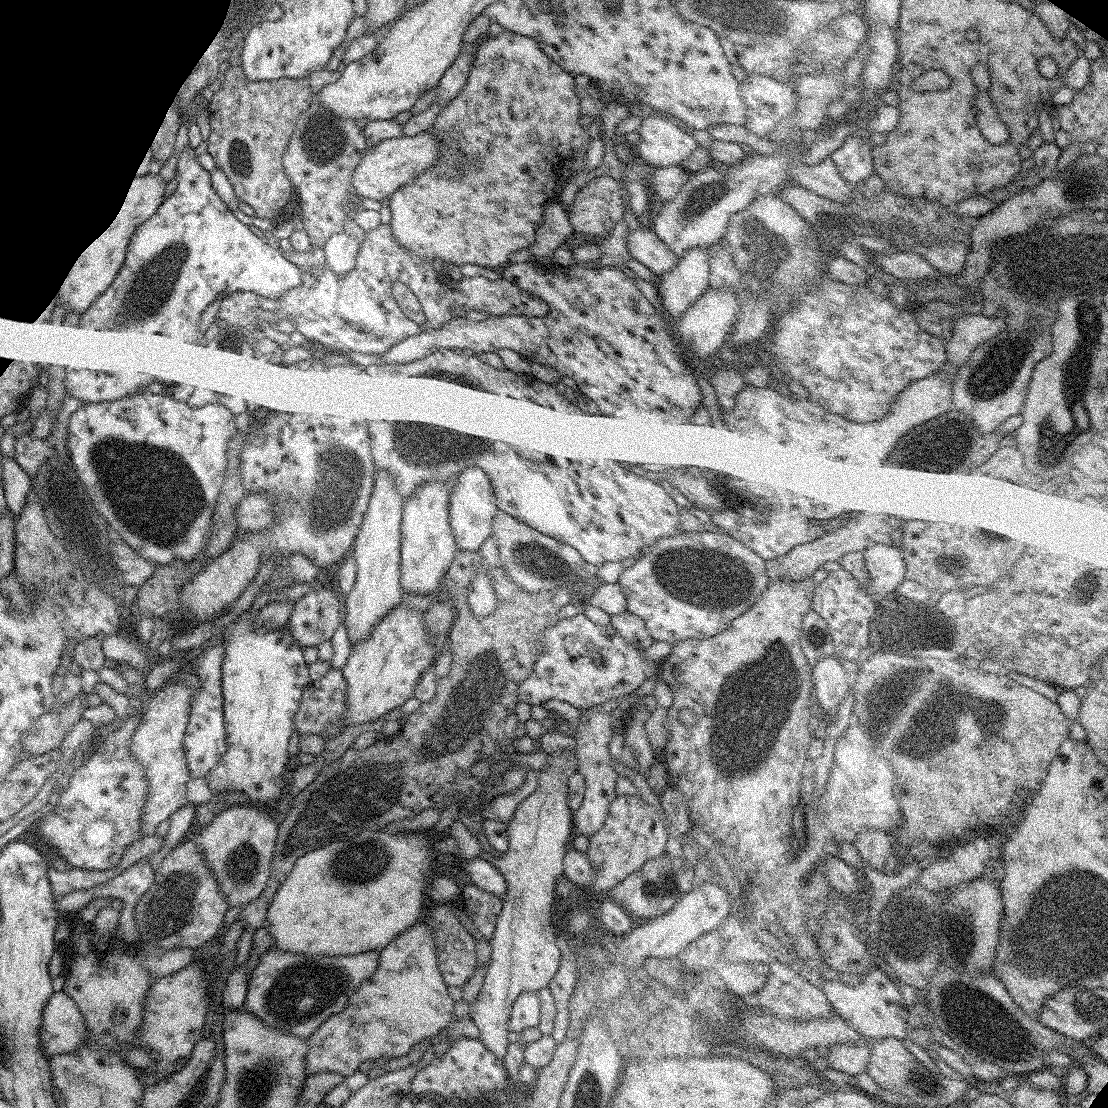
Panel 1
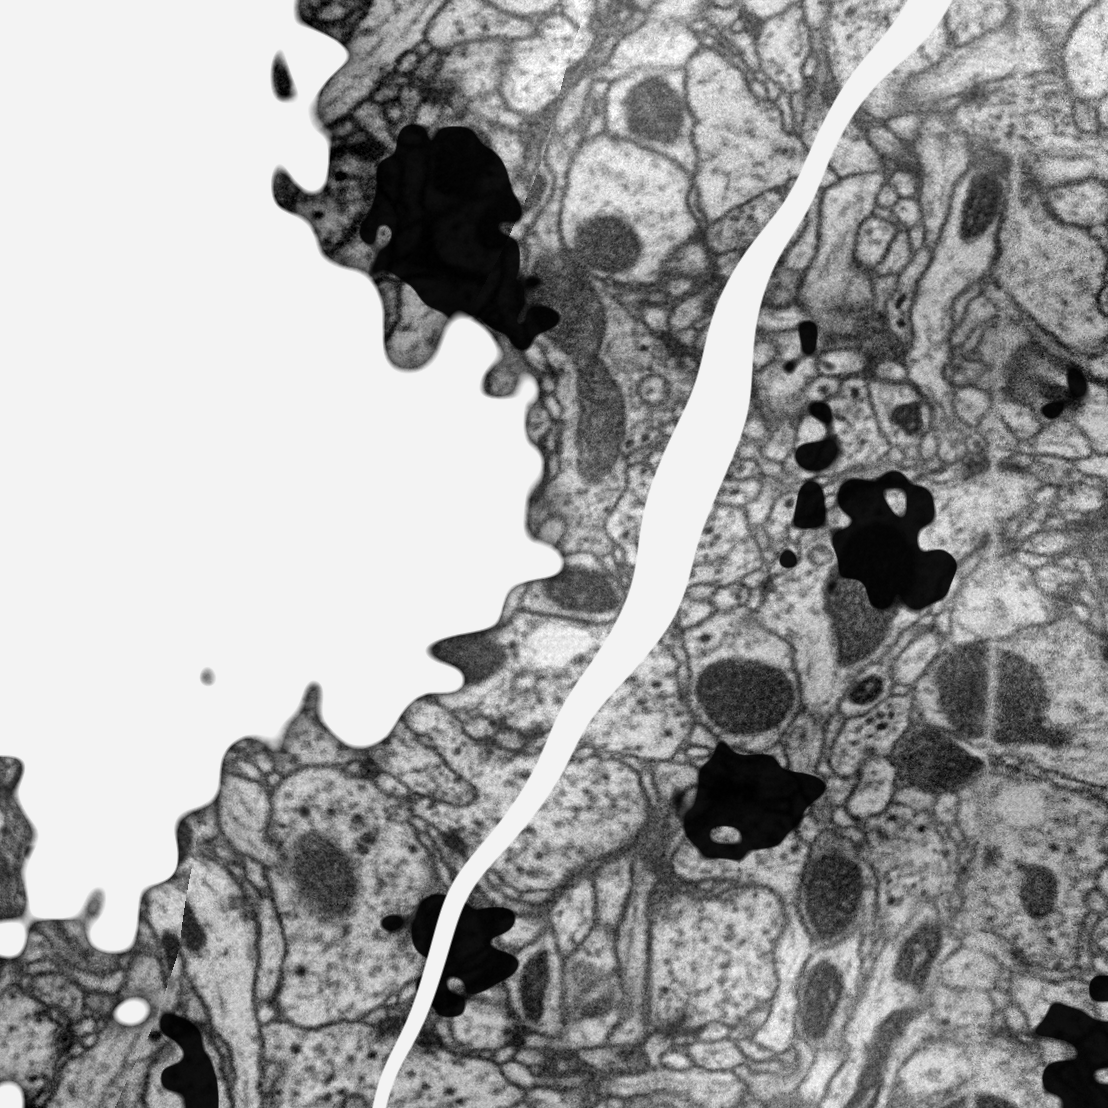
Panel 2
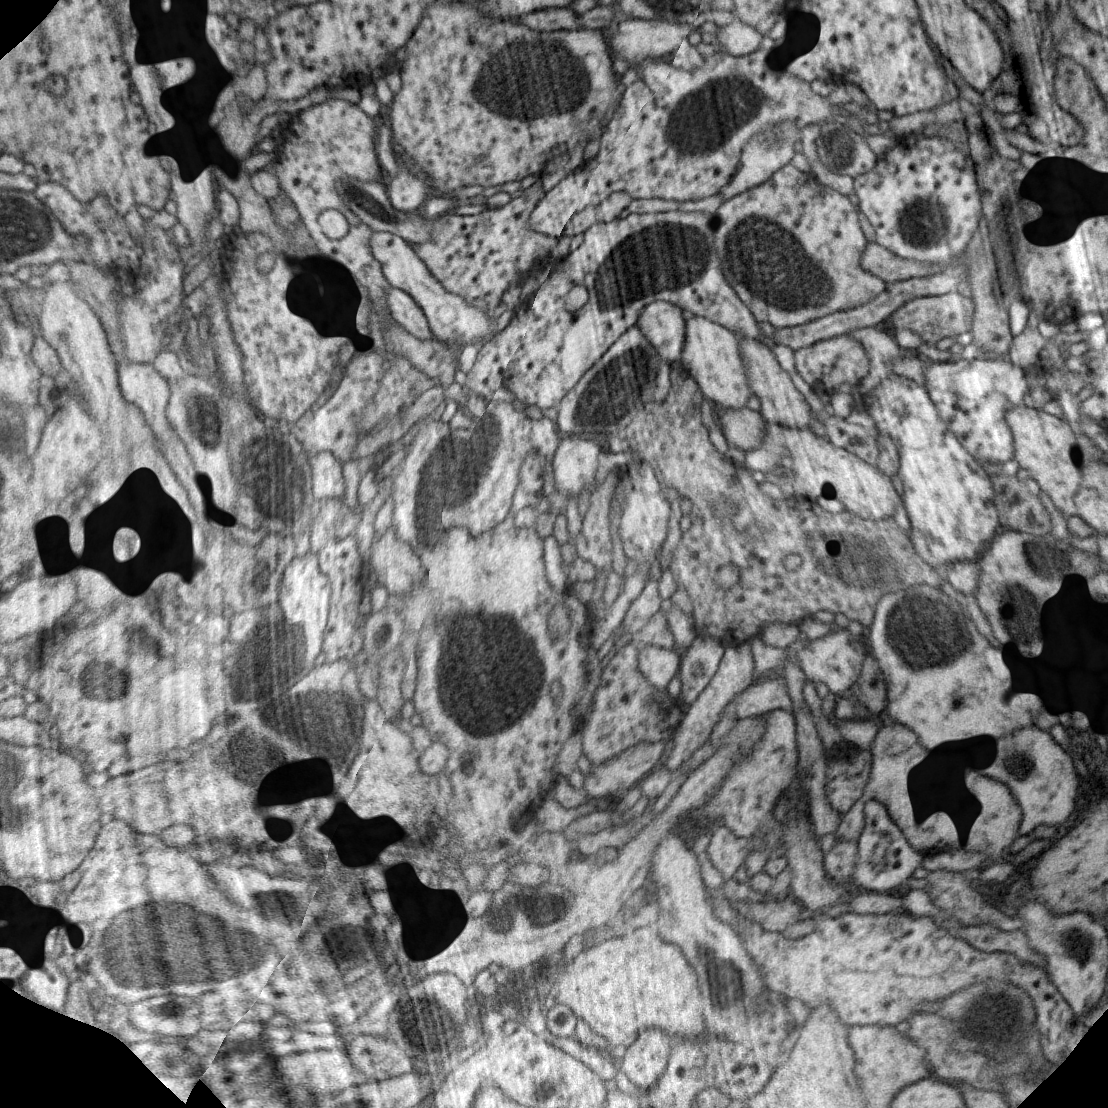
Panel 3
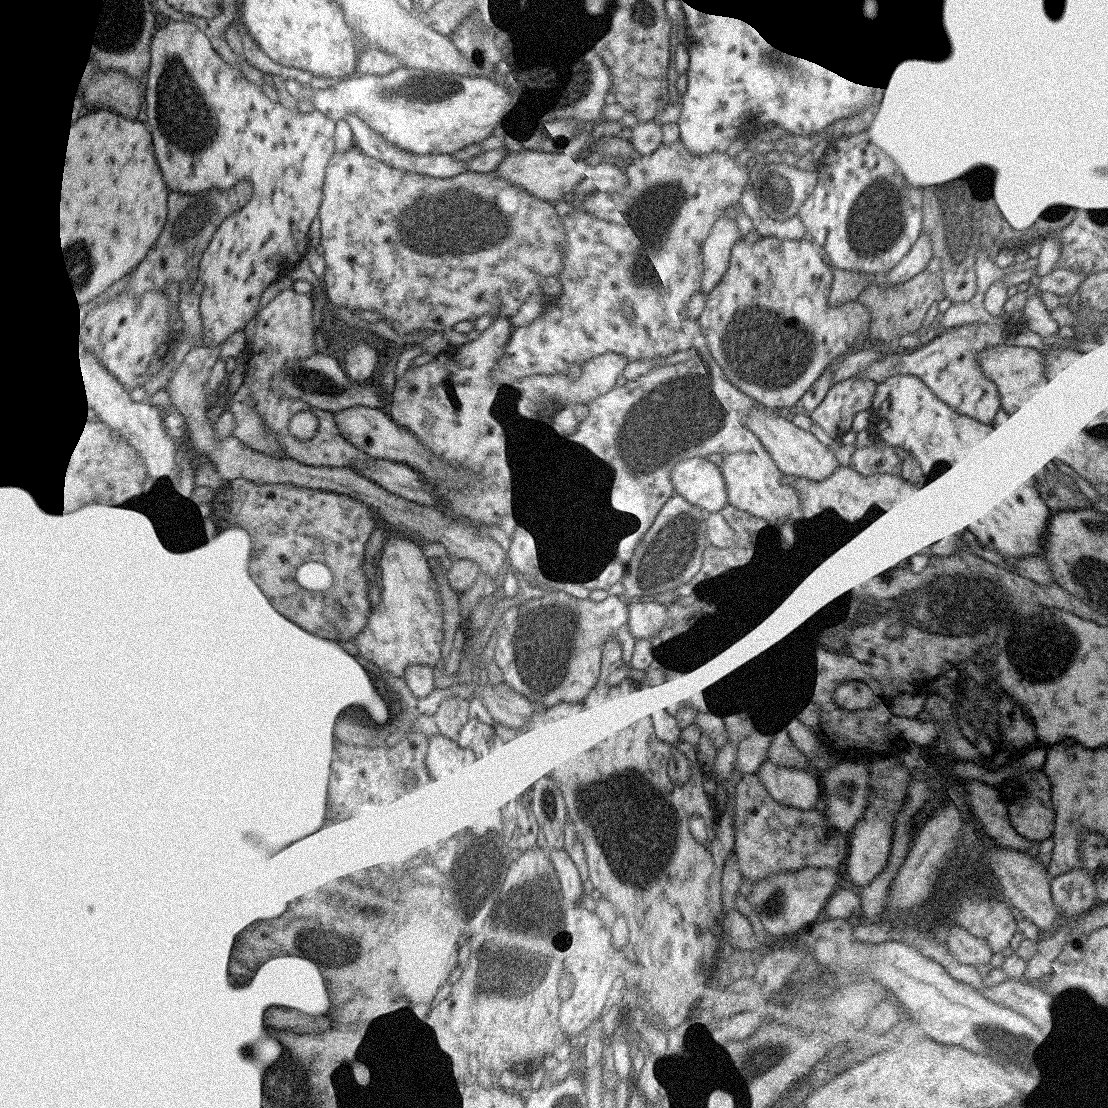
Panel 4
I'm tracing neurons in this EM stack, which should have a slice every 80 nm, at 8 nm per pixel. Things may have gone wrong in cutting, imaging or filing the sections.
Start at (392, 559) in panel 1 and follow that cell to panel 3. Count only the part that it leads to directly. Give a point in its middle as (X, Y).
(781, 402)

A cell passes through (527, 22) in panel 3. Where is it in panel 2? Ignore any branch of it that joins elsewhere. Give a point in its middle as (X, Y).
(272, 941)

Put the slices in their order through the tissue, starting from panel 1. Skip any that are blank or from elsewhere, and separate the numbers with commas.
1, 2, 4, 3

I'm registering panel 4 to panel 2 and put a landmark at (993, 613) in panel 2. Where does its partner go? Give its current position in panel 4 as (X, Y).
(581, 956)

